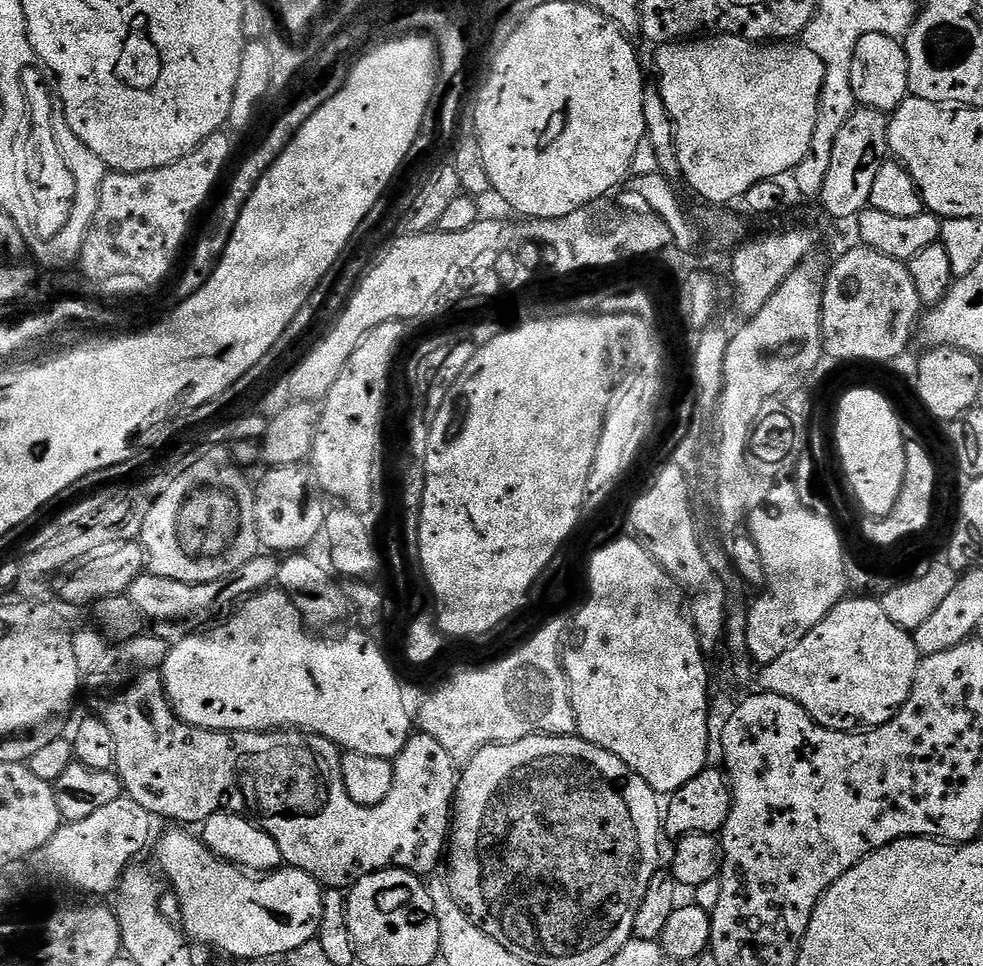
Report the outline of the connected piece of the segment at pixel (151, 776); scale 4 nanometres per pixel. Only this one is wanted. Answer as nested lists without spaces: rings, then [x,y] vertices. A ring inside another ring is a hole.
[[[136,634],[115,646],[105,647],[104,653],[94,662],[92,668],[86,672],[86,688],[88,684],[88,696],[92,699],[92,708],[95,715],[110,730],[110,735],[114,740],[114,758],[116,763],[114,771],[120,778],[120,787],[126,793],[127,799],[138,802],[138,806],[146,806],[154,818],[160,816],[164,820],[177,820],[177,825],[192,826],[188,824],[203,825],[205,820],[211,818],[215,812],[233,812],[239,816],[247,816],[253,824],[260,827],[263,832],[270,834],[274,842],[278,844],[278,850],[282,854],[284,864],[290,868],[297,868],[310,878],[317,880],[325,889],[339,888],[347,890],[356,884],[364,876],[369,876],[375,872],[381,872],[387,868],[401,868],[407,872],[415,872],[417,876],[424,878],[436,868],[436,863],[441,863],[446,852],[446,845],[450,839],[450,817],[454,807],[454,797],[456,794],[457,773],[452,773],[454,762],[434,738],[430,738],[421,732],[413,733],[409,736],[406,746],[394,758],[394,785],[390,788],[389,794],[381,803],[374,807],[364,807],[358,802],[354,802],[346,794],[344,782],[340,779],[338,771],[337,756],[338,749],[335,744],[331,744],[325,736],[315,736],[313,732],[302,732],[299,730],[269,730],[267,732],[211,732],[195,728],[189,724],[183,724],[172,713],[168,706],[168,697],[164,695],[164,681],[162,679],[162,665],[165,656],[168,654],[169,645],[160,637],[151,634]]]

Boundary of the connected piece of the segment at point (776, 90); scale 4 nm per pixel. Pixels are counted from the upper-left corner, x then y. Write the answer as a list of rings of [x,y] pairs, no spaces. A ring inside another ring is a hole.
[[[712,34],[707,38],[688,38],[683,42],[661,44],[655,49],[656,68],[660,71],[658,87],[666,102],[666,110],[676,127],[676,145],[678,146],[678,162],[683,183],[688,183],[698,195],[712,204],[728,204],[731,200],[739,201],[755,186],[757,182],[766,182],[783,177],[783,172],[791,173],[806,158],[810,150],[810,142],[814,138],[814,126],[818,122],[818,106],[824,85],[824,67],[822,58],[814,54],[814,50],[804,47],[800,42],[753,42],[742,36],[725,36]]]

